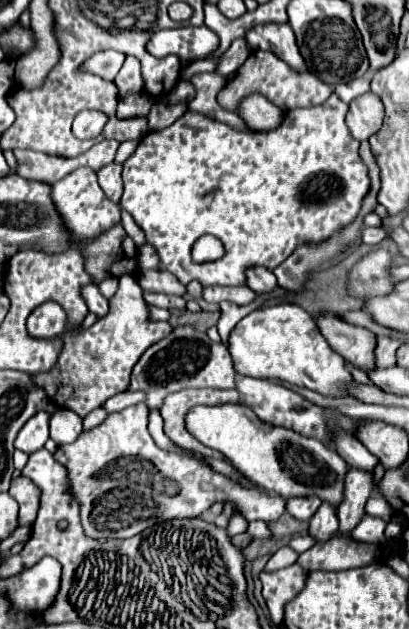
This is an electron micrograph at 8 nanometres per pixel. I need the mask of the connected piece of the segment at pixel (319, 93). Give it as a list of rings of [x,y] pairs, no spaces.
[[[254,51],[246,63],[230,77],[226,89],[220,91],[220,105],[224,109],[230,109],[236,113],[236,107],[238,107],[238,101],[246,95],[250,95],[252,91],[260,91],[262,95],[266,95],[272,103],[276,103],[282,111],[290,111],[290,109],[296,109],[296,107],[314,107],[318,103],[324,103],[332,89],[322,83],[318,77],[314,77],[310,71],[294,71],[290,65],[286,65],[282,59],[278,59],[276,55],[272,53],[266,53],[266,51]]]

